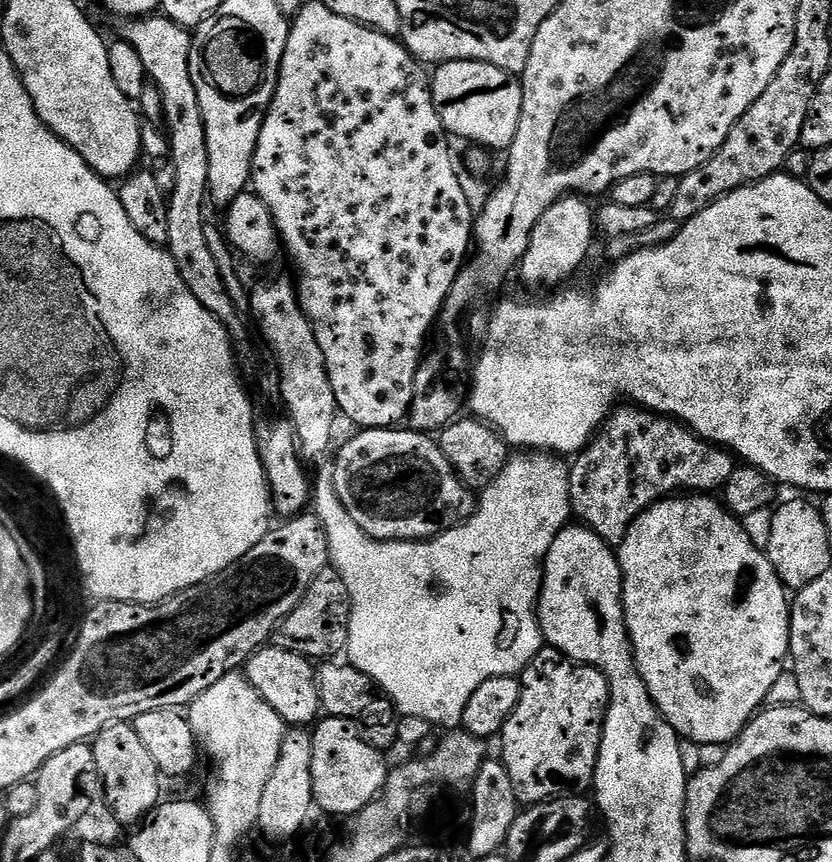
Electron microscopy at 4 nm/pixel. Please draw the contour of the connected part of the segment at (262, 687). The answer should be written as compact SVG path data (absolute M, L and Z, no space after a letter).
M273 646L258 649L242 665L242 675L248 679L250 686L254 686L258 694L262 694L266 703L274 706L274 710L288 726L308 726L321 715L320 691L316 685L316 673L317 669L311 659Z

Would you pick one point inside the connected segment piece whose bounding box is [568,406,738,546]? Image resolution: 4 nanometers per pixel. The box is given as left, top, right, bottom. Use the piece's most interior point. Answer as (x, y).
(638, 458)

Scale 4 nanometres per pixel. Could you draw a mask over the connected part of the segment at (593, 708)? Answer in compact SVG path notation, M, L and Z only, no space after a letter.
M541 647L539 654L519 673L520 697L514 714L498 737L499 755L510 774L510 782L521 805L541 804L543 800L575 793L575 788L587 789L596 770L596 751L600 749L600 735L604 729L604 715L608 709L608 680L589 664L577 664L554 647Z

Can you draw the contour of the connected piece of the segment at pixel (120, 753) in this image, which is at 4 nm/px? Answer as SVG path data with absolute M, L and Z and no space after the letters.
M131 723L111 724L102 729L93 739L92 750L98 765L102 797L106 799L121 825L137 825L159 805L162 798L162 774L157 769L157 763L133 730Z

